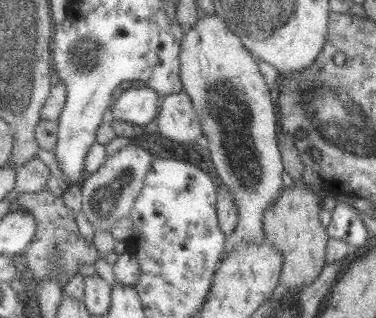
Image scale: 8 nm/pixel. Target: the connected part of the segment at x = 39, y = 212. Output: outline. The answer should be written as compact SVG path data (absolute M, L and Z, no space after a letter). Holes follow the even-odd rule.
M47 191L39 193L17 193L17 202L20 208L28 211L37 222L37 229L33 241L29 243L25 252L26 261L29 265L30 276L36 281L42 279L55 278L61 285L64 285L78 273L79 263L89 263L94 265L94 261L99 259L97 250L93 244L88 244L87 240L81 236L75 223L75 215L63 202L62 197L55 197ZM53 250L59 250L62 257L58 263L52 263L50 257Z

